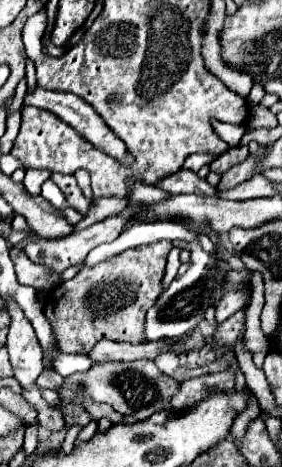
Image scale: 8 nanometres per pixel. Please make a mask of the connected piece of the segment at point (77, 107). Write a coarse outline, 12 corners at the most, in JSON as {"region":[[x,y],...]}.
{"region":[[36,88],[24,104],[54,112],[120,164],[126,146],[82,98]]}

